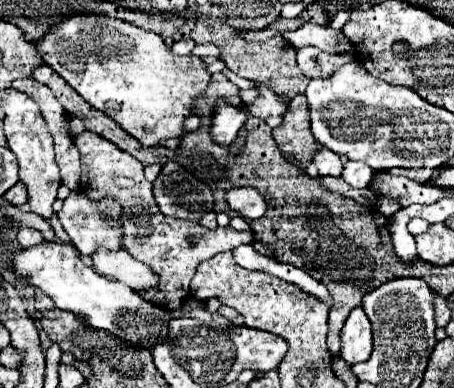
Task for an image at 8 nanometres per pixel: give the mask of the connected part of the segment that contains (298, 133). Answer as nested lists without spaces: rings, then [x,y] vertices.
[[[297,95],[291,103],[287,113],[283,115],[283,123],[273,129],[273,139],[279,145],[283,155],[295,157],[301,167],[307,167],[313,157],[313,149],[321,145],[315,141],[309,123],[309,107],[305,95]]]

